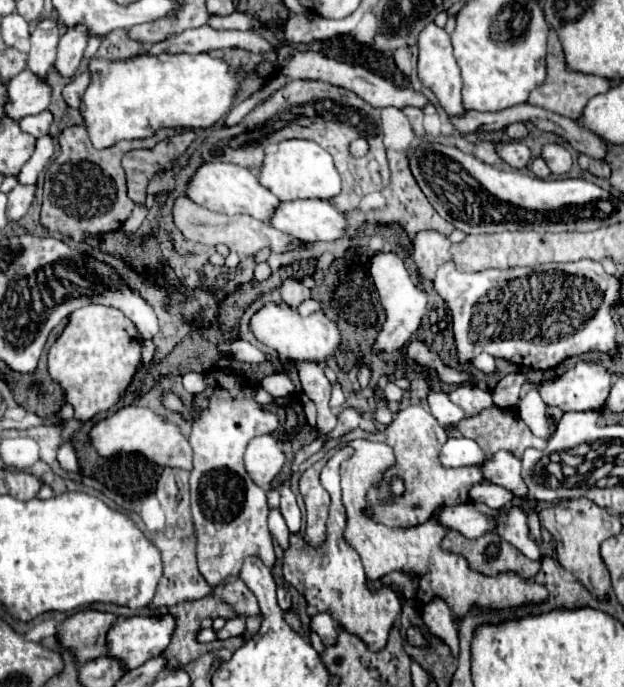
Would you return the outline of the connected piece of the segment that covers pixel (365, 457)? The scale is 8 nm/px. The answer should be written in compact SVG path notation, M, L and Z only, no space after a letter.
M354 439L350 441L354 447L354 455L342 463L340 475L342 475L342 503L346 507L346 541L358 551L362 557L366 577L368 581L376 583L382 575L388 575L396 569L402 571L414 571L418 575L420 587L418 595L426 595L422 599L424 603L430 601L434 595L440 595L448 607L454 611L456 617L462 617L472 605L480 607L518 607L524 603L538 603L548 597L548 591L544 585L538 585L534 579L524 579L514 571L504 571L498 575L484 575L476 569L470 569L470 563L466 557L448 553L440 547L442 537L448 533L448 529L438 521L438 513L416 527L386 527L382 523L372 521L372 505L366 499L370 487L380 487L384 481L384 471L394 467L396 457L390 445L370 441L370 439Z

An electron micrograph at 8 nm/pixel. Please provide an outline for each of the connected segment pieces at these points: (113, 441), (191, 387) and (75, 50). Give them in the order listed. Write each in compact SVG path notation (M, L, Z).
M128 405L128 407L118 409L112 417L96 423L94 429L90 431L90 437L92 437L92 443L98 451L98 455L102 455L102 457L110 457L118 451L142 453L156 465L192 471L192 447L190 447L188 439L182 435L180 427L176 423L160 417L158 413L154 413L148 407Z
M186 373L186 375L182 375L182 383L188 393L200 393L200 389L204 389L204 375L202 373Z
M84 23L68 27L68 31L60 37L56 69L64 77L72 77L76 73L80 59L84 55L84 49L88 45L88 39L90 39L90 29Z

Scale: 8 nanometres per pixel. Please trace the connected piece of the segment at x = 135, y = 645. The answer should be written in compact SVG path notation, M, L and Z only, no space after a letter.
M170 613L152 617L126 617L108 631L108 649L110 649L108 655L124 661L126 669L136 669L144 665L148 659L164 653L164 649L172 641L174 629L176 629L176 617Z

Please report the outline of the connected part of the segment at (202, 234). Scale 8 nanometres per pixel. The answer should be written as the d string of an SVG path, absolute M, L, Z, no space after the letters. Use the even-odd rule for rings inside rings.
M176 197L174 199L174 207L172 207L172 217L176 227L180 229L180 233L190 239L190 241L198 241L204 245L218 245L224 243L230 251L236 251L240 257L248 257L248 255L256 255L262 247L270 247L272 251L286 251L292 247L292 237L286 233L280 233L278 229L270 227L264 221L258 221L250 215L222 215L222 213L214 213L208 211L200 205L196 205L194 201L190 201L188 197Z

